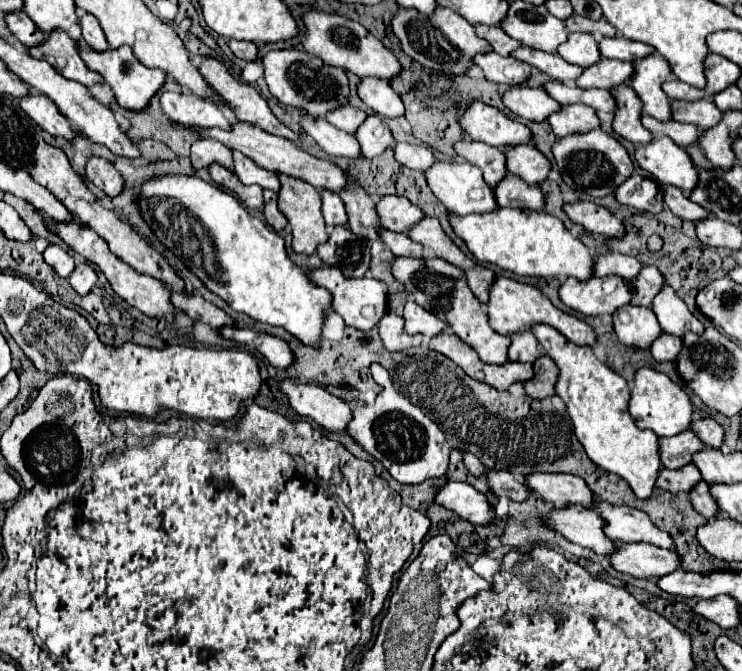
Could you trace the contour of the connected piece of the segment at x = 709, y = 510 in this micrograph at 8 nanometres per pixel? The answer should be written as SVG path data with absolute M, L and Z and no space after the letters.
M699 482L691 488L689 492L689 500L691 500L691 506L705 518L713 518L713 514L717 514L717 504L713 504L713 498L709 496L709 488L707 488L707 482Z

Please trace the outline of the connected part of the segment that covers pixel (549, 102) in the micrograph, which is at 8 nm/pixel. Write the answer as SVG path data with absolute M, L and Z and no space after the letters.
M517 86L507 90L503 94L503 100L513 114L531 122L545 122L551 114L561 112L561 104L553 100L543 88Z

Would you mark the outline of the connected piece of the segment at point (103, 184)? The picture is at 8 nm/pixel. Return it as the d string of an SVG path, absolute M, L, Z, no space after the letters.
M91 158L85 164L85 176L89 182L93 182L99 190L103 190L107 196L117 196L123 188L123 180L115 166L103 158Z

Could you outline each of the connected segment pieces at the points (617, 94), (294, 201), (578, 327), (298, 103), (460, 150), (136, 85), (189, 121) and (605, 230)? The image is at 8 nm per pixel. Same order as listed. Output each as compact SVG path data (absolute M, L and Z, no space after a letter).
M623 84L611 94L617 100L613 130L633 144L649 144L653 134L641 124L641 98L637 98L637 92L629 84Z
M277 174L281 180L281 190L277 194L277 206L281 210L281 214L289 220L291 228L293 228L293 240L291 240L291 248L299 254L313 254L315 248L319 244L325 244L325 240L329 238L327 230L325 230L325 222L321 216L321 196L319 190L313 188L311 184L305 184L303 180L285 176L285 174Z
M497 276L493 280L493 284L489 286L489 300L487 300L485 306L487 306L489 326L499 334L513 334L513 332L519 332L519 330L523 332L523 330L529 330L533 324L549 324L555 330L559 330L563 336L567 336L567 340L571 340L579 346L585 346L585 344L591 346L593 340L595 340L593 330L583 320L555 308L551 304L551 300L539 288L535 288L531 284L517 282L513 278Z
M271 50L263 58L269 92L283 104L305 110L309 116L325 118L327 112L349 104L349 80L343 68L329 66L321 58L301 50Z
M457 142L455 150L459 156L463 156L467 162L479 166L483 170L483 180L495 188L507 174L505 168L505 152L481 142Z
M77 44L77 50L81 52L81 60L95 72L99 72L103 76L103 80L113 88L113 94L117 98L117 102L125 108L131 108L131 110L141 110L147 106L149 98L163 86L165 82L165 74L161 70L151 70L151 68L145 68L131 52L129 46L121 46L117 50L105 50L105 52L97 52L93 48L83 48Z
M161 92L159 94L161 110L179 124L201 126L201 128L231 128L231 122L223 116L221 106L203 100L199 96L187 96L179 92Z
M575 202L565 204L567 216L581 224L587 232L601 234L605 238L621 238L625 236L625 226L621 220L617 220L607 208L595 204L595 202Z

